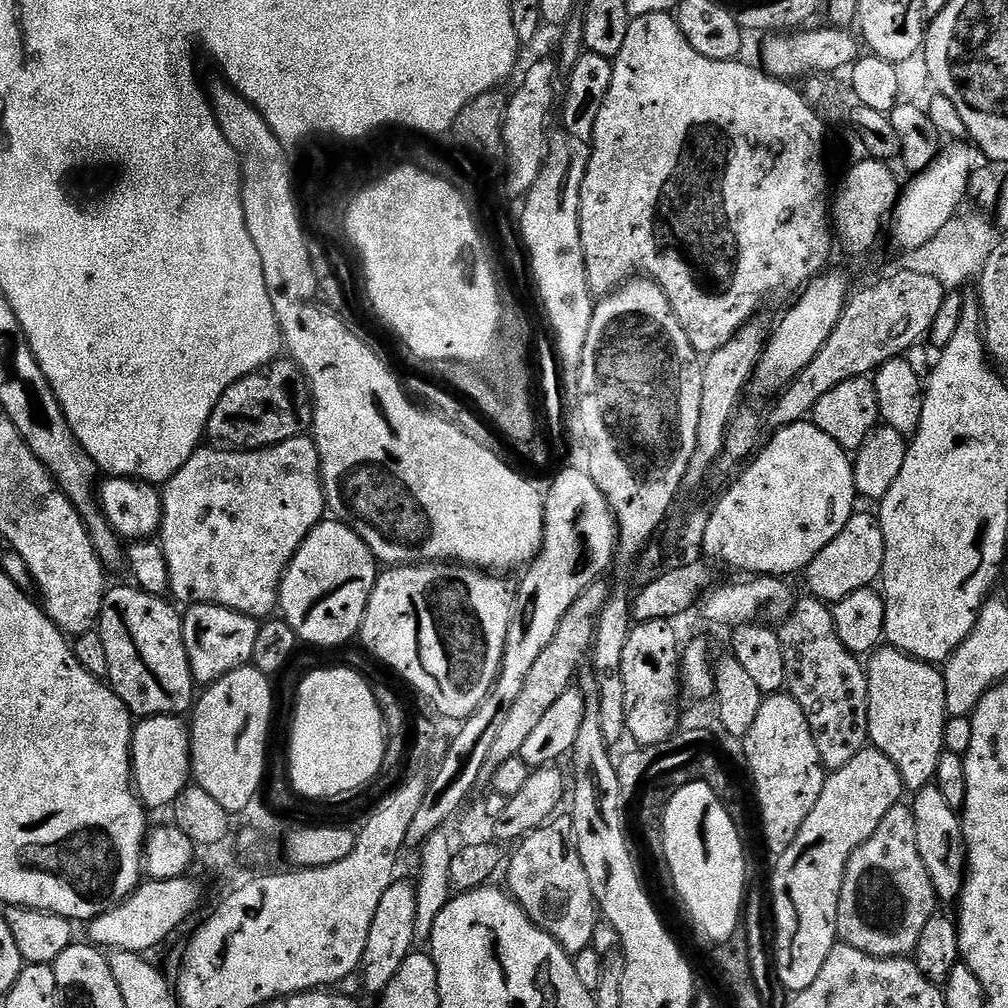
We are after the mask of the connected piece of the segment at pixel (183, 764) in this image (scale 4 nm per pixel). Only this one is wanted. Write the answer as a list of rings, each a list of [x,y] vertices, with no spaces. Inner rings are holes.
[[[145,716],[132,729],[132,783],[145,809],[171,809],[189,787],[192,775],[192,738],[180,716]]]

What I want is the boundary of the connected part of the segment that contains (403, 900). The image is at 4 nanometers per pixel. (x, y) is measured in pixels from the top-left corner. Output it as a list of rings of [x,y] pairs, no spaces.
[[[403,878],[397,879],[382,894],[382,902],[378,902],[378,910],[374,914],[374,922],[370,922],[370,938],[366,938],[366,950],[364,957],[360,959],[362,984],[365,989],[379,994],[384,991],[385,986],[398,974],[398,966],[408,953],[413,951],[414,943],[417,941],[415,934],[415,915],[418,906],[416,905],[416,889],[411,883]]]

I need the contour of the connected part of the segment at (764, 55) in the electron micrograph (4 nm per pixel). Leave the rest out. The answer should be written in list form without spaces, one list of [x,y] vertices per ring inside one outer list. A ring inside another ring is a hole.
[[[823,26],[816,28],[813,32],[809,30],[789,31],[787,34],[772,34],[767,37],[768,40],[760,48],[760,60],[765,72],[770,76],[775,76],[778,80],[796,82],[799,76],[811,77],[813,74],[822,74],[818,72],[836,72],[839,68],[847,69],[856,63],[862,55],[862,44],[859,39],[848,30],[841,30],[835,26]]]

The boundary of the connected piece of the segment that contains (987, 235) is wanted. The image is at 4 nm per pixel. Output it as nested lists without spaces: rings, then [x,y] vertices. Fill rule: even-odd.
[[[974,212],[968,216],[958,214],[934,239],[924,246],[907,253],[905,269],[916,274],[929,275],[948,290],[962,288],[970,278],[979,277],[985,268],[990,254],[994,252],[1000,241],[1000,234],[991,215]],[[962,242],[964,244],[961,244]]]

